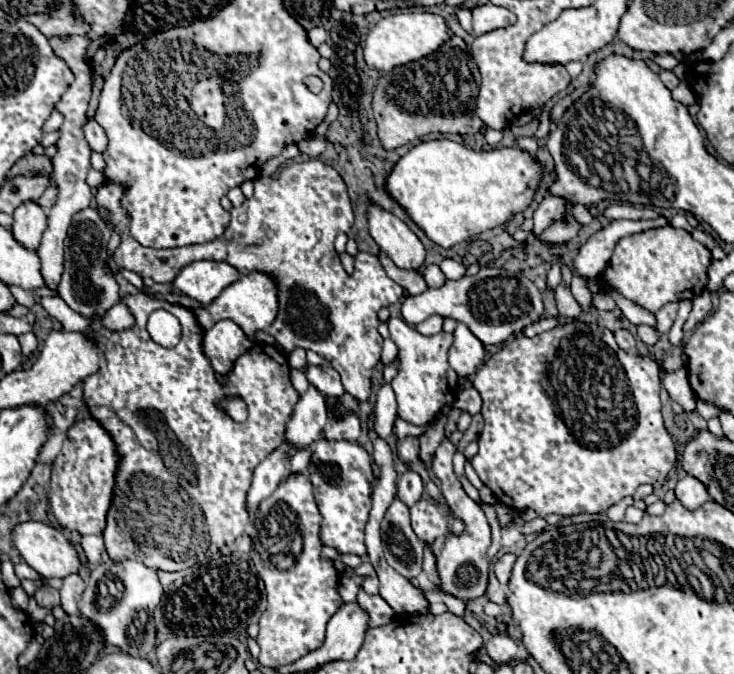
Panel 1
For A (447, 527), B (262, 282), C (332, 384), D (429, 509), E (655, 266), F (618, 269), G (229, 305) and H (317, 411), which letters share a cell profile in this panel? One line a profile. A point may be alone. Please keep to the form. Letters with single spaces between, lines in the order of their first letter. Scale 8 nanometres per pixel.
A D
B G
C
E F
H

